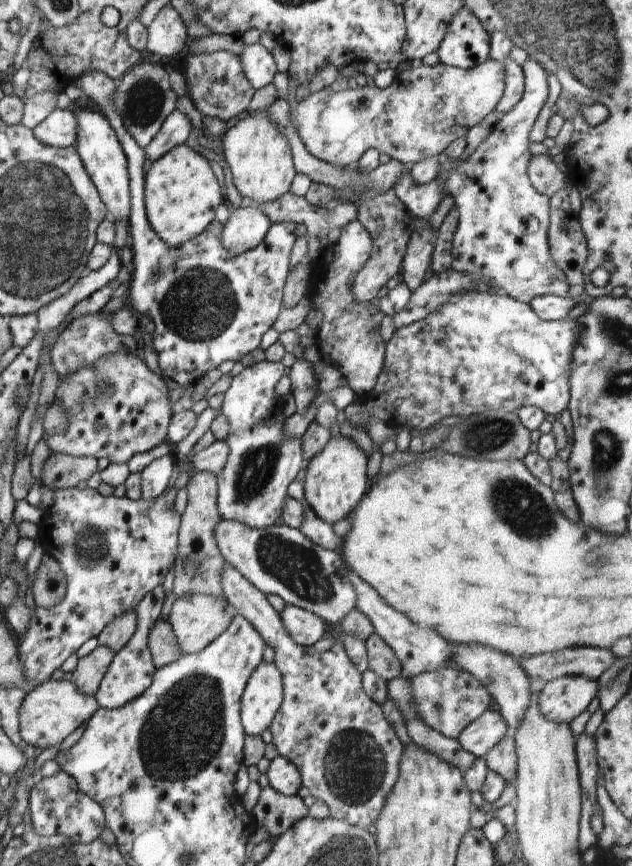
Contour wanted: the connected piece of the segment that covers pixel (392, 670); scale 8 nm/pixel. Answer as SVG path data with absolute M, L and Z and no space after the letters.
M372 633L364 642L368 657L368 669L385 680L400 676L400 661L378 634Z

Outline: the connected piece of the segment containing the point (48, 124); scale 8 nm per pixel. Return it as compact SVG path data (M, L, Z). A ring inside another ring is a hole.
M56 107L44 122L34 128L38 142L54 148L76 146L76 116L73 107L62 110Z

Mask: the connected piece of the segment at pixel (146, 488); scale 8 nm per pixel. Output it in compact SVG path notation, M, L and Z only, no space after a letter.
M170 454L150 462L140 474L142 476L142 499L154 502L164 490L172 486L176 474L177 470Z

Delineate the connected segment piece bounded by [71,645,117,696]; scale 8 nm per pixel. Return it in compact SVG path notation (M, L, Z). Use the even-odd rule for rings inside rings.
M98 645L90 654L79 658L71 679L78 690L88 696L95 696L116 654L108 646Z

